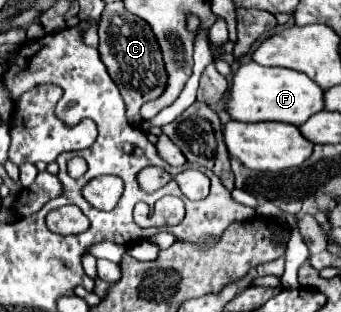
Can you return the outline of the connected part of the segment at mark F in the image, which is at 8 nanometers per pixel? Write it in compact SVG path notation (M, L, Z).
M248 61L238 67L232 77L230 97L224 105L226 113L234 121L260 123L260 121L282 121L300 127L314 113L324 109L322 89L304 73L284 69L284 67L262 67L254 61Z

